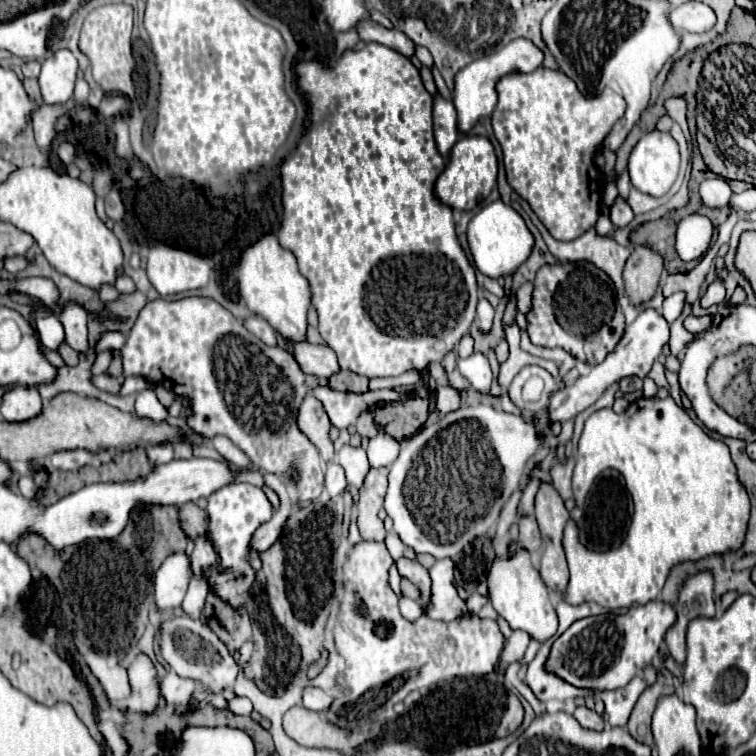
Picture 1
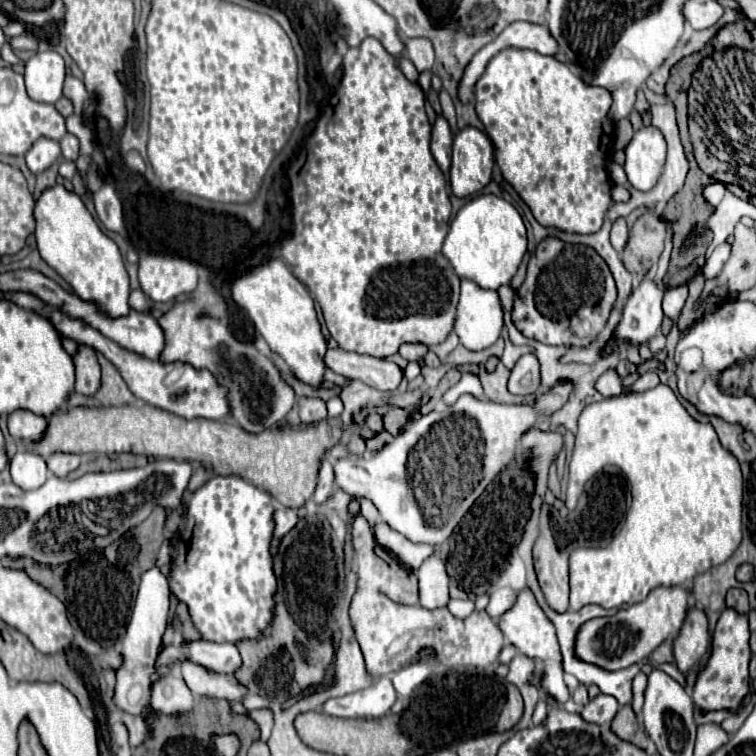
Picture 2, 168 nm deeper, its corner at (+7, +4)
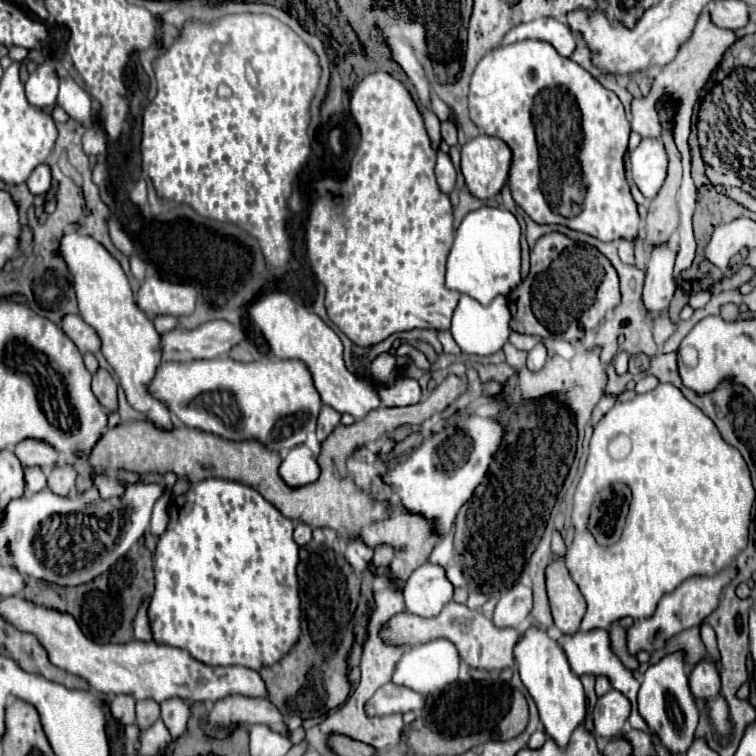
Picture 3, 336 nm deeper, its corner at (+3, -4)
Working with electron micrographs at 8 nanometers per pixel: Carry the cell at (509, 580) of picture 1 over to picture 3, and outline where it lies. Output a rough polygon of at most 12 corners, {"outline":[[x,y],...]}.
{"outline":[[541,626],[513,654],[545,732],[567,746],[585,690]]}

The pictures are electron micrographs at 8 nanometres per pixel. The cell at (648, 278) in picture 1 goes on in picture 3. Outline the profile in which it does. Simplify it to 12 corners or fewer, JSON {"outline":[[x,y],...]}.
{"outline":[[673,108],[659,110],[669,156],[667,180],[645,216],[645,242],[667,244],[679,226],[675,194],[681,154],[669,136]]}

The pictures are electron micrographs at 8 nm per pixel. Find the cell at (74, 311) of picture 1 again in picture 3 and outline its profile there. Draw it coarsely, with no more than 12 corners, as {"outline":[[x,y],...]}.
{"outline":[[99,368],[91,390],[111,412],[117,410],[117,382]]}

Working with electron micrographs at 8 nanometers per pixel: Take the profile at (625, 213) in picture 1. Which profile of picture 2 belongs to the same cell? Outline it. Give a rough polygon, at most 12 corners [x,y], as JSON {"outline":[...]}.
{"outline":[[625,220],[611,228],[611,244],[617,252],[623,252],[629,240],[629,228]]}

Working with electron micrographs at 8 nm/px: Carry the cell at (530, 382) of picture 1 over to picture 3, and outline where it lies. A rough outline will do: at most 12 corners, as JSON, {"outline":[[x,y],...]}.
{"outline":[[537,344],[527,356],[527,368],[537,372],[547,362],[547,350]]}

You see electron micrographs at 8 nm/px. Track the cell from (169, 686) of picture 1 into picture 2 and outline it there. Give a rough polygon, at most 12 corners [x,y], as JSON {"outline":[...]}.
{"outline":[[179,670],[151,688],[151,706],[167,716],[193,708],[193,694]]}

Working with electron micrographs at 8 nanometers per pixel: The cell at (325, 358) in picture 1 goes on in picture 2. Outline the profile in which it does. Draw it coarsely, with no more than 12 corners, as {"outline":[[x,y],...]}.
{"outline":[[329,348],[325,364],[337,374],[383,392],[397,390],[403,370],[375,356]]}

